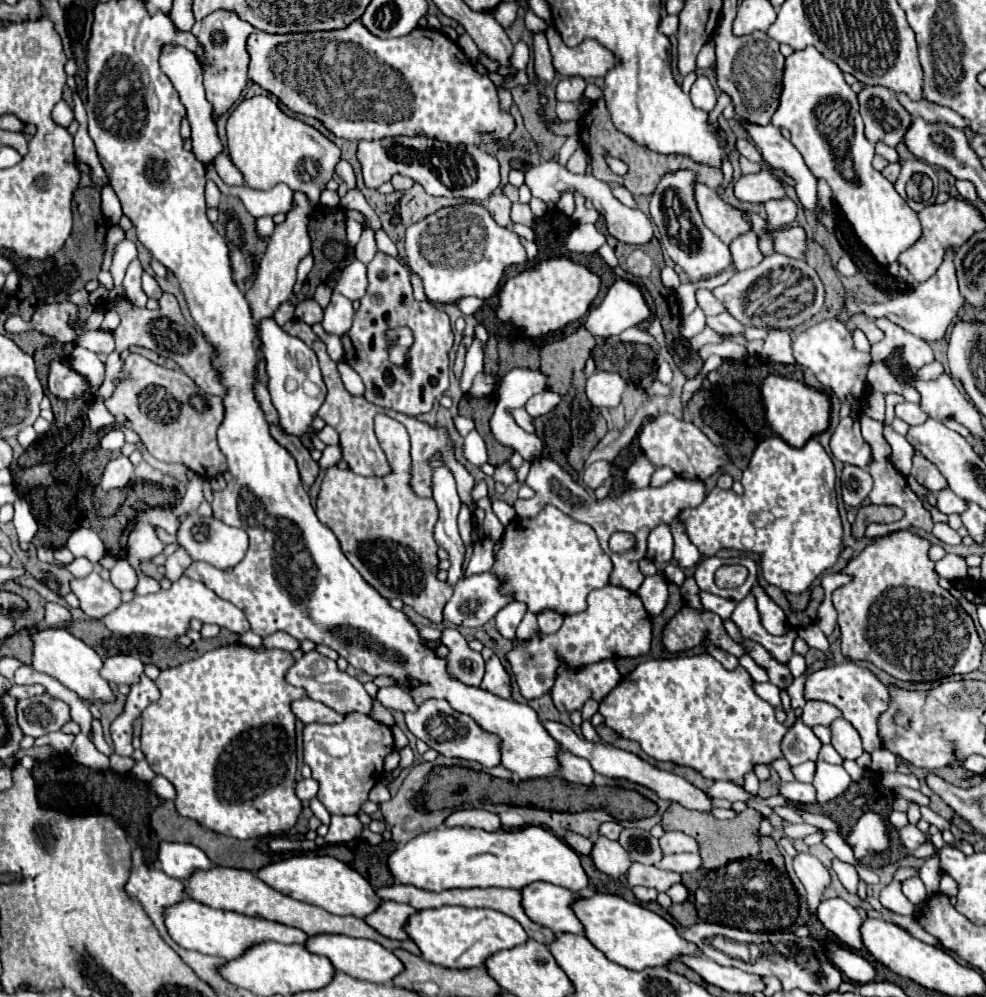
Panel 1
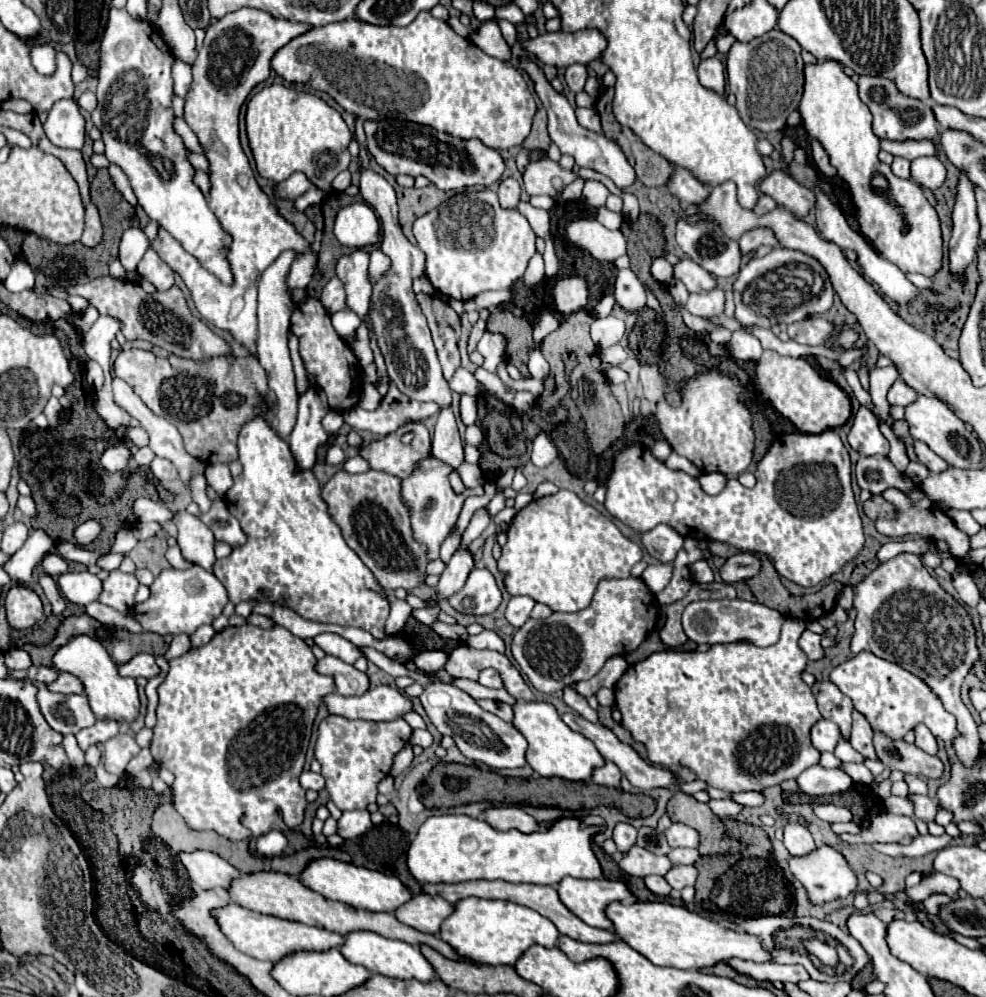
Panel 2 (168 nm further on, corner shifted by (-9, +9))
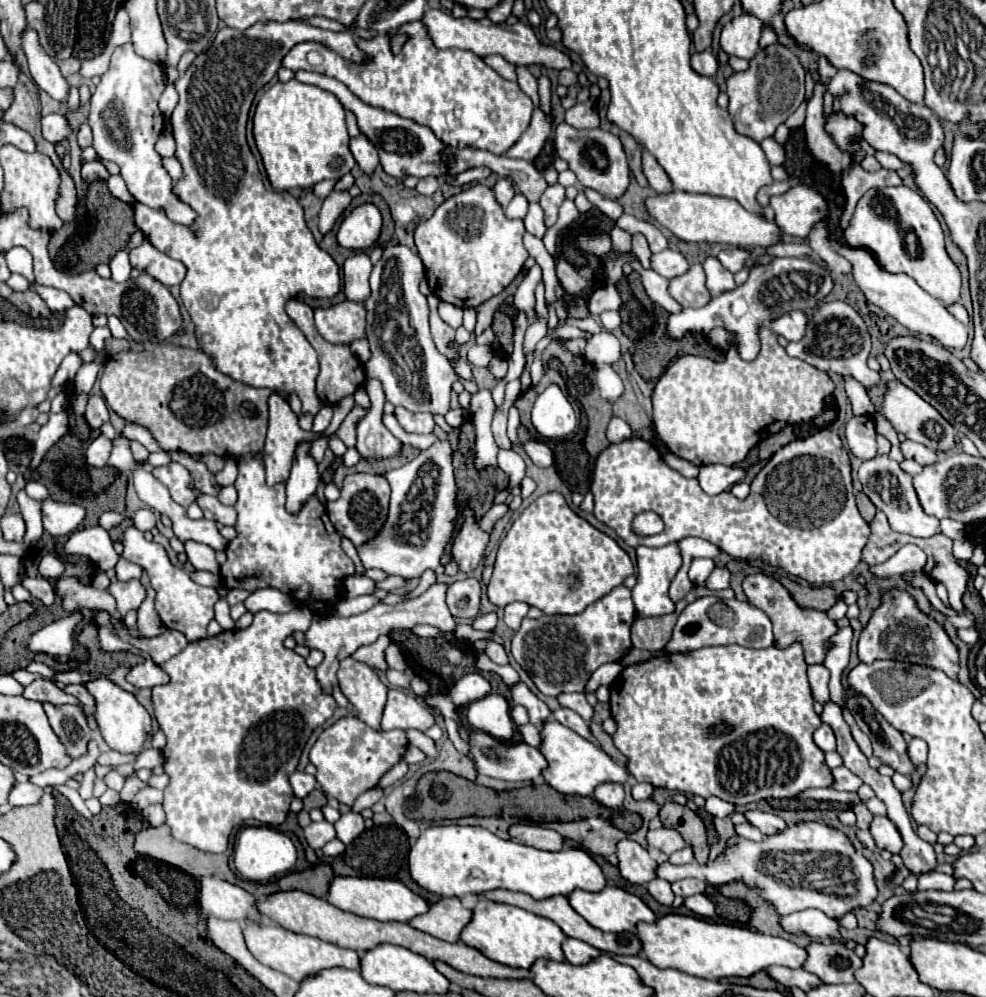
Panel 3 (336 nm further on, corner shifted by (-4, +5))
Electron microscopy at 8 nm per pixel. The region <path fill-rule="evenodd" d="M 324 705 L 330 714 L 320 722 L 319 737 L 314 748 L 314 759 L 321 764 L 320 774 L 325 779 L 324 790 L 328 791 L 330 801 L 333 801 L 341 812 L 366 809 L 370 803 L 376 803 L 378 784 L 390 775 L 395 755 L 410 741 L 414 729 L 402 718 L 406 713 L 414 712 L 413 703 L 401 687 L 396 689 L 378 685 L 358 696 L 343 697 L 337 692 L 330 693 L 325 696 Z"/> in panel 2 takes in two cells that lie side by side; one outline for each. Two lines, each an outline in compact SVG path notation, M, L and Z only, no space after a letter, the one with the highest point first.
M387 685L370 687L366 693L358 696L343 697L337 692L330 693L324 698L324 705L332 715L340 715L346 719L362 719L363 721L389 722L403 718L406 713L414 712L413 703L406 693L399 688Z
M329 714L320 723L314 759L321 764L320 774L325 779L324 790L328 791L330 801L341 812L366 809L370 803L376 803L378 784L390 775L395 755L410 741L414 729L402 718L374 722Z

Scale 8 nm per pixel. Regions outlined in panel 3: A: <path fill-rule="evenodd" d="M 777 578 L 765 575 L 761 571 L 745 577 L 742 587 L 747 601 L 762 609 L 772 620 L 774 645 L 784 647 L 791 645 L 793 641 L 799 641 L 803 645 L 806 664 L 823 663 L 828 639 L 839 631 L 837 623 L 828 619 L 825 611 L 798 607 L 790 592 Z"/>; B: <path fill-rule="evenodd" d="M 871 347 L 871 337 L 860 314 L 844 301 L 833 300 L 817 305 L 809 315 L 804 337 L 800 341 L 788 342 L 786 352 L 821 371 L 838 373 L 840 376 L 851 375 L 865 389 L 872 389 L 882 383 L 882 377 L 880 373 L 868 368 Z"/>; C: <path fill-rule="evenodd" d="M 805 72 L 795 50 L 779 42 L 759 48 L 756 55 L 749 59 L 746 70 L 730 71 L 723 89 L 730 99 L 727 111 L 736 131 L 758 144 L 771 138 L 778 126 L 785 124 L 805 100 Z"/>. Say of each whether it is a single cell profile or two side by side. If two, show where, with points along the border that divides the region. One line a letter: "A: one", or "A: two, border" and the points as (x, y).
A: one
B: one
C: one

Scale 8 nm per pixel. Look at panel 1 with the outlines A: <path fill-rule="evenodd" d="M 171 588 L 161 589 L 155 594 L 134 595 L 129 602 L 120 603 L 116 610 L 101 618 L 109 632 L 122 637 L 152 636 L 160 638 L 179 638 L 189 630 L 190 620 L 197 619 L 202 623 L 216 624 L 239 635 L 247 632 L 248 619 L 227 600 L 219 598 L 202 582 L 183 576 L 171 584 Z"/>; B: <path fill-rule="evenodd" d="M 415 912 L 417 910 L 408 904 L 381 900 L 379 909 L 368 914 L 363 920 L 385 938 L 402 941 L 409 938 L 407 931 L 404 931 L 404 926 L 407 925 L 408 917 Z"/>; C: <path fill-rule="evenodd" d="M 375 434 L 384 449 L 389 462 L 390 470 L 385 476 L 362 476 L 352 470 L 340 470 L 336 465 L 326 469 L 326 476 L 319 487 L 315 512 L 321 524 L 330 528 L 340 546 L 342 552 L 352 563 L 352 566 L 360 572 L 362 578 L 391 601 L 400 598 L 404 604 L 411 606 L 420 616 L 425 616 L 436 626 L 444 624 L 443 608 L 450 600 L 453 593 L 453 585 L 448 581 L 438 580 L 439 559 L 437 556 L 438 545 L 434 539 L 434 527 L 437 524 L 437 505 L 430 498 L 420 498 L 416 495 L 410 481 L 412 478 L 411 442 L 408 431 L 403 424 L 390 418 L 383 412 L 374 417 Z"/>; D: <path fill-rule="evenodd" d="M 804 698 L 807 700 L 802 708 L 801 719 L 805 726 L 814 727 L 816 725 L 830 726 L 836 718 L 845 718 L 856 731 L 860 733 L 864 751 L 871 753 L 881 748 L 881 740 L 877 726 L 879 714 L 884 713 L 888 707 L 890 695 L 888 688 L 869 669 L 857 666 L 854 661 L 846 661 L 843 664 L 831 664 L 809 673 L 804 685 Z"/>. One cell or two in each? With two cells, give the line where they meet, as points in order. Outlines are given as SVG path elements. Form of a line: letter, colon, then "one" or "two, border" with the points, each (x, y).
A: one
B: one
C: one
D: two, border (807, 701), (813, 699), (827, 701), (843, 716)

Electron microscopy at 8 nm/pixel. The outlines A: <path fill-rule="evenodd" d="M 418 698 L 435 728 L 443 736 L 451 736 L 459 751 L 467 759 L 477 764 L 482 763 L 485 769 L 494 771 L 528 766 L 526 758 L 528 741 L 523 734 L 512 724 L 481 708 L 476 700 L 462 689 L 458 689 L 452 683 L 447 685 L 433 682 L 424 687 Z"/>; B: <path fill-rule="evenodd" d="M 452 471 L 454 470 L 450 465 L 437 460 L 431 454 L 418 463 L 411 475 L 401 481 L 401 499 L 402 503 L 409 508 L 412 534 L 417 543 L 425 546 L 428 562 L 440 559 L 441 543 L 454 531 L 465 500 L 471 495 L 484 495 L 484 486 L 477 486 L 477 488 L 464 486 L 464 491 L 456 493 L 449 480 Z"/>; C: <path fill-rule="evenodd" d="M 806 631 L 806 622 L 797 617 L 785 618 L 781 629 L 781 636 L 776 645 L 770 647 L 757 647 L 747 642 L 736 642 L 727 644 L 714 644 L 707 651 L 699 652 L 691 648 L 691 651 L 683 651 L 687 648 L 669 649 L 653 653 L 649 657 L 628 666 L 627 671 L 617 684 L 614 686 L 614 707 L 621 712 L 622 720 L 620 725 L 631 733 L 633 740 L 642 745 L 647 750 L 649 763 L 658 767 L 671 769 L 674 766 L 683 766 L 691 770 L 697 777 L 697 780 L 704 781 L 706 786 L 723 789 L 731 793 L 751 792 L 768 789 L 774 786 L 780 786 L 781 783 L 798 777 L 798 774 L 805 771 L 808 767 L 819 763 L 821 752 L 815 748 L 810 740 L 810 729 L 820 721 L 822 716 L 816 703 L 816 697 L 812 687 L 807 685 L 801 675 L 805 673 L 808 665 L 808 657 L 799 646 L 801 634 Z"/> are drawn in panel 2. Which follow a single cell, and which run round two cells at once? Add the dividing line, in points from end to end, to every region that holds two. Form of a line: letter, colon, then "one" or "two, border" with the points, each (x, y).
A: one
B: one
C: one

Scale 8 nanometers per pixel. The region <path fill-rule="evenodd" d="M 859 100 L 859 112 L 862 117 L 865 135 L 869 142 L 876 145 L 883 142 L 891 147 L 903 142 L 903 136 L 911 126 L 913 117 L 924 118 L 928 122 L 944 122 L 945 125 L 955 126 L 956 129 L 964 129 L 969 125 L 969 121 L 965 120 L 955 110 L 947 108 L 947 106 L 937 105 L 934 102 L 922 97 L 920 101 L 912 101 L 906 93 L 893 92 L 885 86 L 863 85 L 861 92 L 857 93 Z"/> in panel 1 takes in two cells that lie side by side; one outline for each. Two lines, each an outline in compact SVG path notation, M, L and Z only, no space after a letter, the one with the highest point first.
M863 85L857 93L865 135L874 145L883 142L896 147L911 126L913 117L900 105L896 93L880 85Z
M897 92L896 97L912 117L924 118L928 122L944 122L945 125L955 126L956 129L964 129L969 125L969 121L957 114L955 110L937 105L924 97L920 101L912 101L906 93L901 92Z

